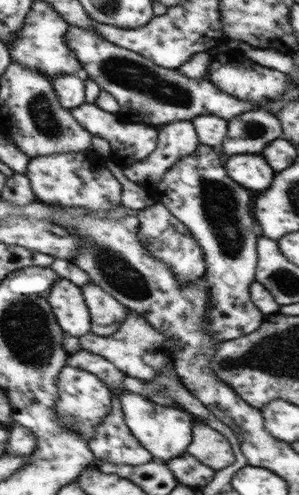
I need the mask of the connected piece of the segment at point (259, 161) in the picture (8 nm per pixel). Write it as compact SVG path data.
M259 154L231 156L227 160L225 168L227 168L227 174L237 184L241 184L243 188L249 188L249 190L265 190L265 188L269 188L271 180L273 180L273 174L275 174Z

